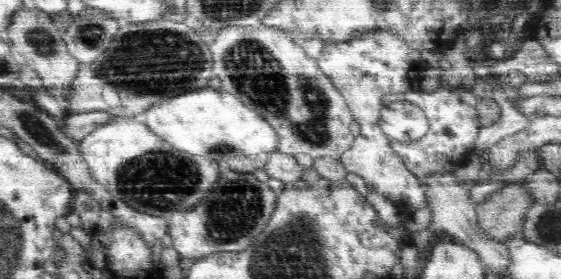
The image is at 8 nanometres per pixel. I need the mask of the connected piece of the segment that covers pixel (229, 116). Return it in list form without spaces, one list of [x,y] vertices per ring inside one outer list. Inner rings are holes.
[[[198,89],[186,95],[177,95],[152,104],[146,111],[146,124],[154,135],[167,141],[172,147],[186,151],[188,155],[212,153],[216,147],[234,149],[232,153],[256,155],[277,151],[276,130],[236,96],[216,89]]]

